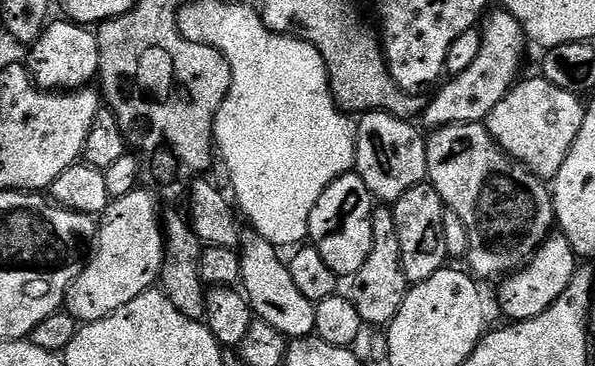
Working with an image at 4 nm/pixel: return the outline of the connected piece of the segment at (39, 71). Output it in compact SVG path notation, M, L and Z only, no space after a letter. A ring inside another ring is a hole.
M66 19L52 20L43 34L26 50L25 64L40 89L74 91L86 89L99 76L99 38L88 26Z

